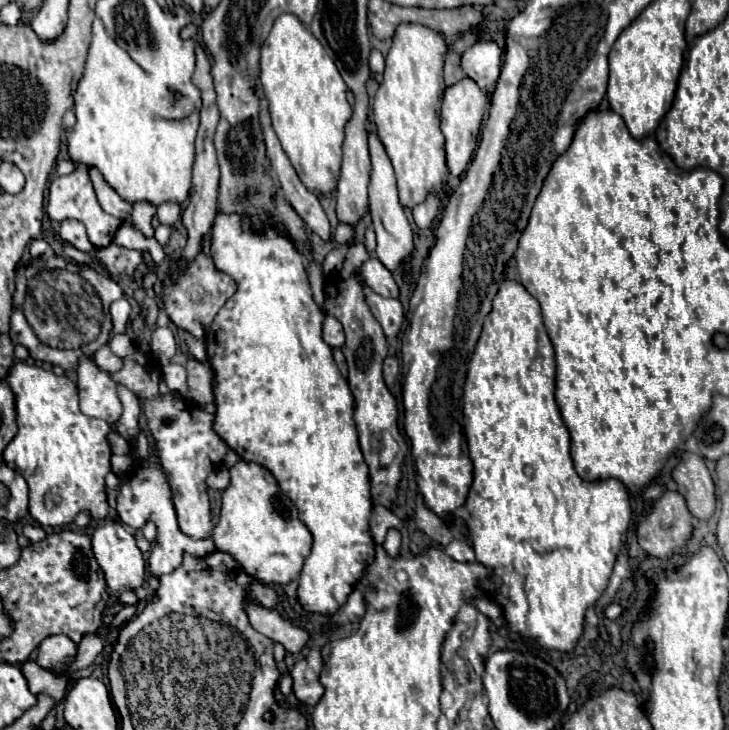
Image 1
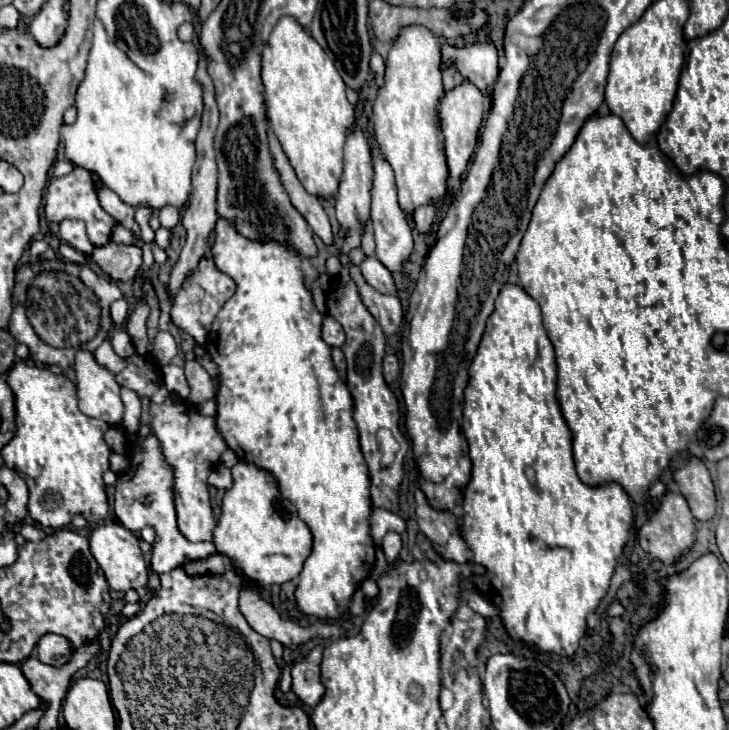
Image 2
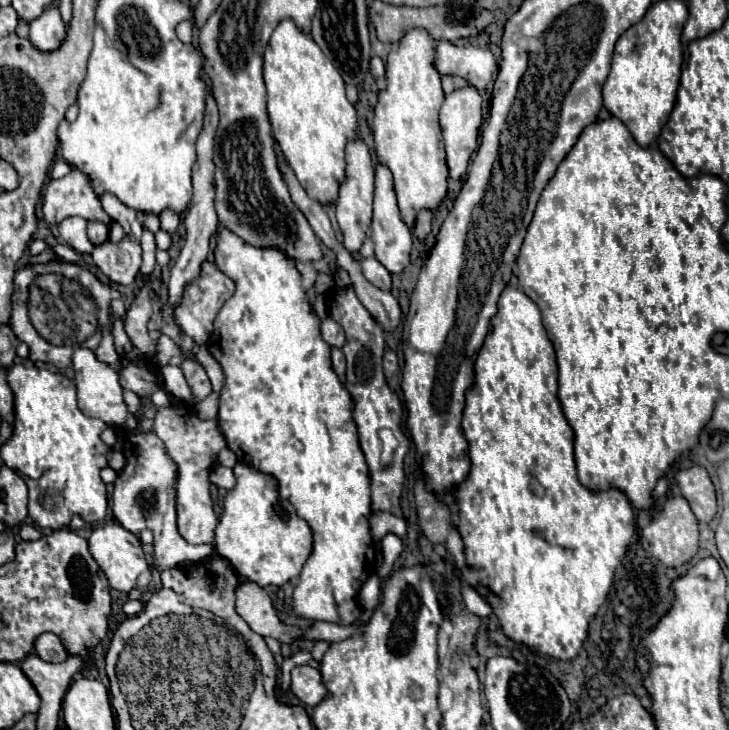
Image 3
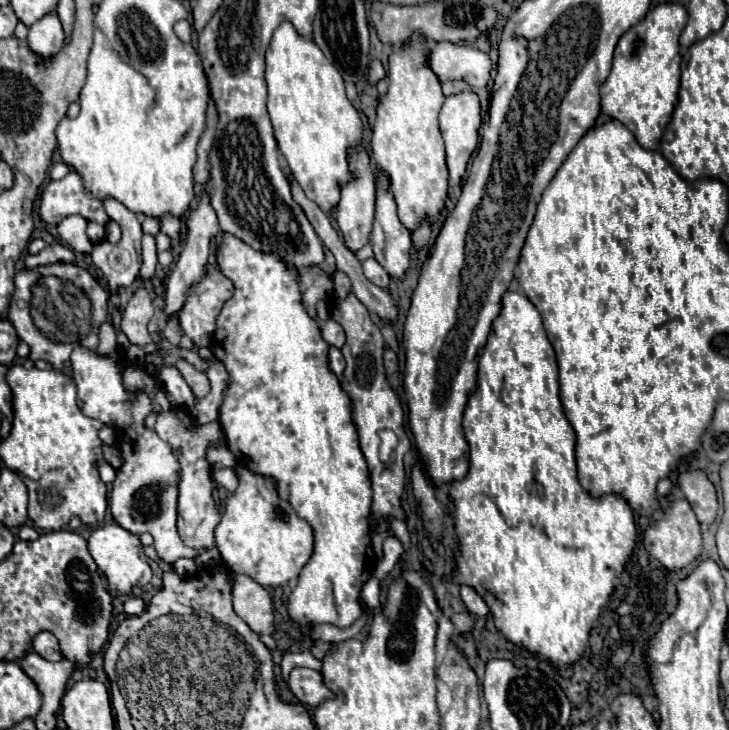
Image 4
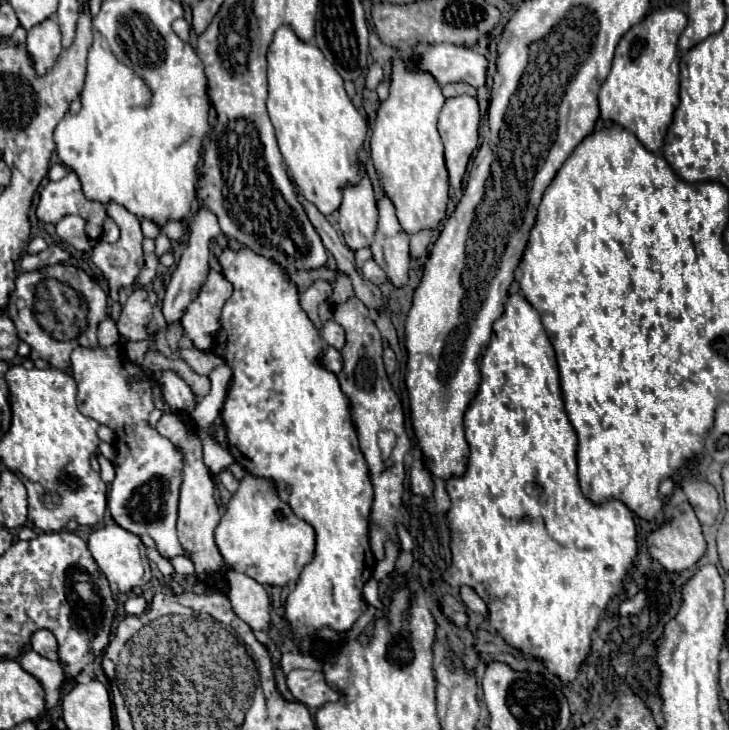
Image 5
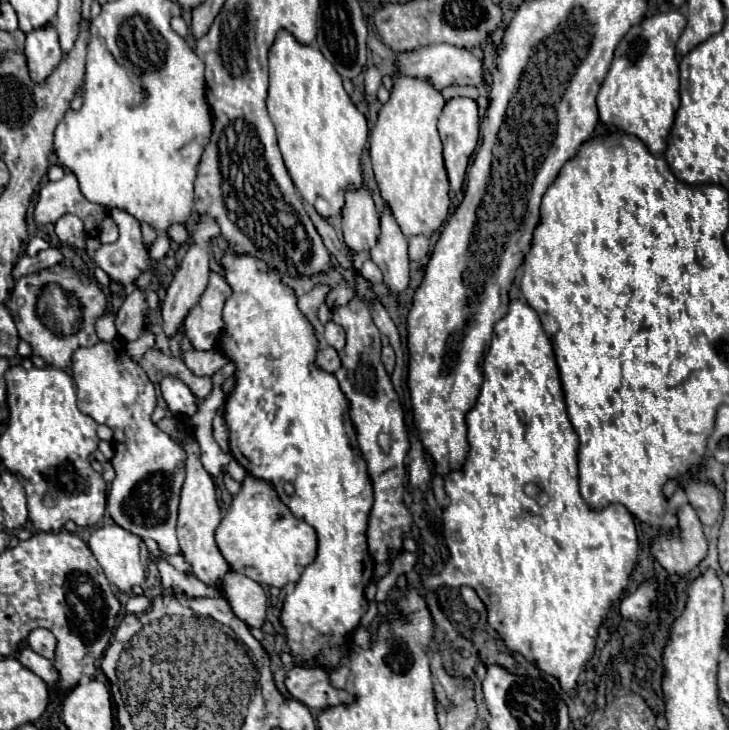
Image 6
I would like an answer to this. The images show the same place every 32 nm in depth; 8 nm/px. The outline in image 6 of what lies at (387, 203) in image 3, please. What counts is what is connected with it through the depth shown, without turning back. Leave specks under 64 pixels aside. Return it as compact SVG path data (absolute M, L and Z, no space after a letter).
M388 204L382 208L380 236L370 254L372 262L384 272L390 292L404 292L408 286L408 238L396 224Z

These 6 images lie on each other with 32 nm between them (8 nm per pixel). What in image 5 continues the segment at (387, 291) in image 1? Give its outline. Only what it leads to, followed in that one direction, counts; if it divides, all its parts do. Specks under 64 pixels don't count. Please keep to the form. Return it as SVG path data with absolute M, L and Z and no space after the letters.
M372 258L362 264L362 272L364 272L364 278L368 278L368 280L370 280L372 284L376 284L376 286L382 286L382 284L388 282L386 272L384 272Z

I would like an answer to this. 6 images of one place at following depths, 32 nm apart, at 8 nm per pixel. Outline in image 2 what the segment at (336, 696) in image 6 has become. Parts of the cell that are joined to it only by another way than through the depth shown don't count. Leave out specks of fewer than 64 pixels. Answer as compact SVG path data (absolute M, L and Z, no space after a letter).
M316 646L310 654L292 666L292 692L298 700L312 708L324 696L324 686L320 682L320 662L323 646Z

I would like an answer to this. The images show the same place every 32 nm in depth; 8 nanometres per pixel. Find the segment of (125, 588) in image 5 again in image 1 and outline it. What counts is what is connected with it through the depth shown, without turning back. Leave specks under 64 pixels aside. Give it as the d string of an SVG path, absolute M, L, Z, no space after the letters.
M108 522L102 524L94 530L92 536L92 550L94 556L100 564L100 568L104 570L106 576L106 586L112 592L124 592L124 590L134 590L140 586L140 580L144 580L146 576L146 562L142 558L142 552L136 546L134 534L120 522Z

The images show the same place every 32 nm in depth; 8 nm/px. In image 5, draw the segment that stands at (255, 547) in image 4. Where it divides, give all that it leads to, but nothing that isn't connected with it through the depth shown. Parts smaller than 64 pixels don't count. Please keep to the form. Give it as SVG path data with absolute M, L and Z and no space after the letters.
M246 472L216 528L216 546L230 570L242 572L264 586L286 586L298 580L302 568L314 556L314 528L278 498L272 480Z

